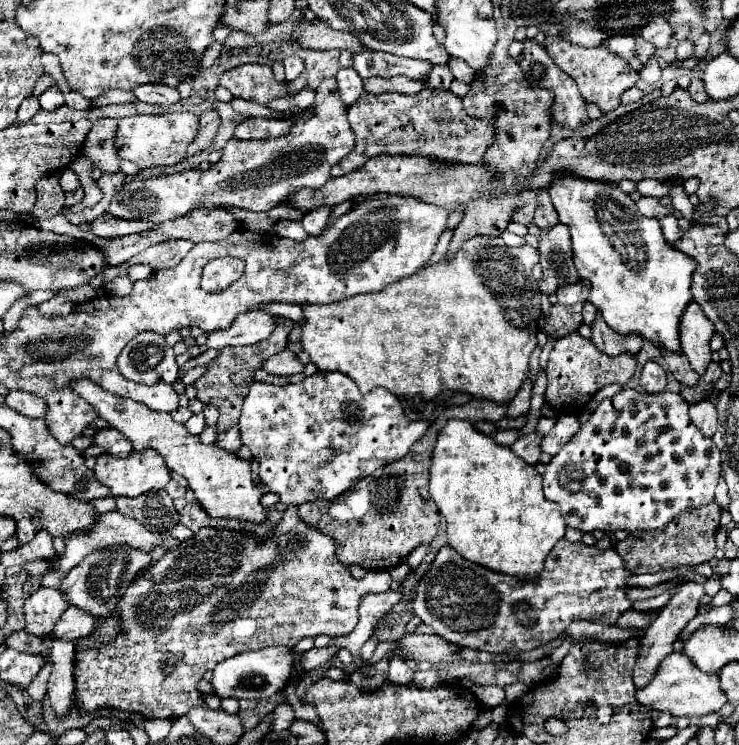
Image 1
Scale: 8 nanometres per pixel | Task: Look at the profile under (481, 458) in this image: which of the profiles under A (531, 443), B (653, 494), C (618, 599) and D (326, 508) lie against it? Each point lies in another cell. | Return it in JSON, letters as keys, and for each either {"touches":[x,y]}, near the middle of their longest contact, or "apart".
{"A":{"touches":[520,457]},"B":{"touches":[553,501]},"C":{"touches":[496,571]},"D":{"touches":[431,460]}}

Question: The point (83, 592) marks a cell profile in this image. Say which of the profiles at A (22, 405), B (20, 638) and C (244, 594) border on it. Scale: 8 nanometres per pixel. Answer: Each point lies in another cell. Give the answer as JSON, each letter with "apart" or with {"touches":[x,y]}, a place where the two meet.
{"A":"apart","B":"apart","C":{"touches":[124,591]}}

